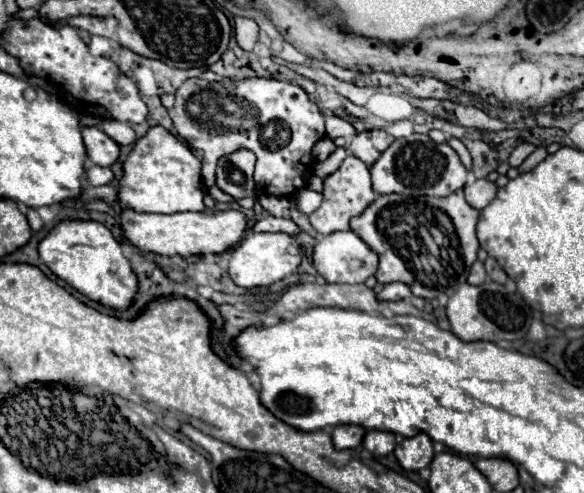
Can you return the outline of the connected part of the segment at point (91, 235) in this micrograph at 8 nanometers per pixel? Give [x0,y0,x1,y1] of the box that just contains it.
[38,219,136,307]

